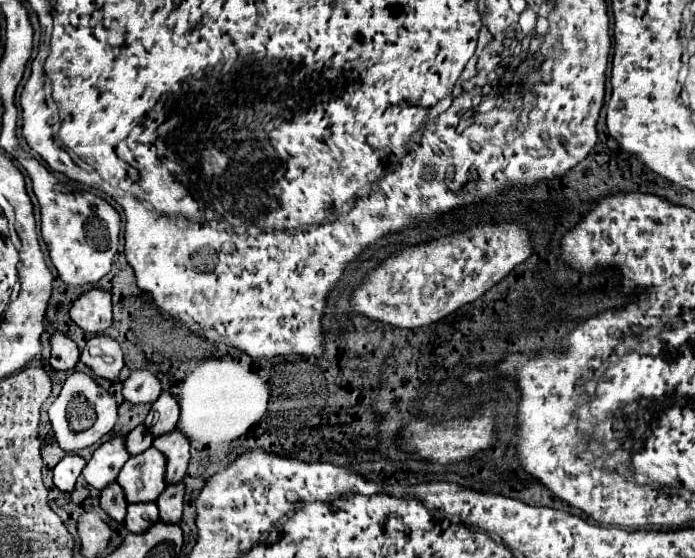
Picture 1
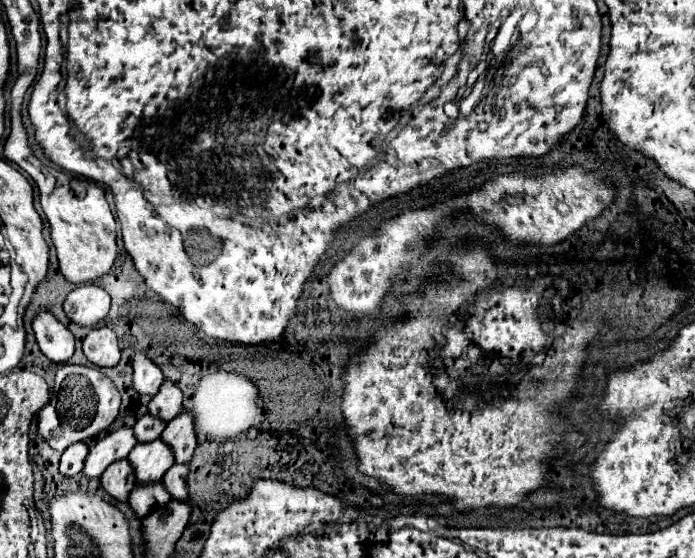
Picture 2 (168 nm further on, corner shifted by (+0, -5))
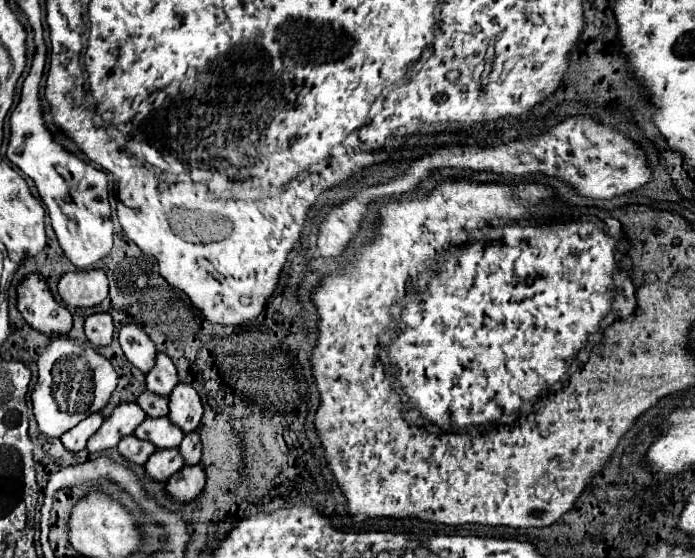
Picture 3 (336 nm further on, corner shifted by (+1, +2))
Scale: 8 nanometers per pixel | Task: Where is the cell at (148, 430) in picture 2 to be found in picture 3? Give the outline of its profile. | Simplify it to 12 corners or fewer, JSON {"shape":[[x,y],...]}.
{"shape":[[143,390],[137,404],[147,416],[167,416],[167,396]]}

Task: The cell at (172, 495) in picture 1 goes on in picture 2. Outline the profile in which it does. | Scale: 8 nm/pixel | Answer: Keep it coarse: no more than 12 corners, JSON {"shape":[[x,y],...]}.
{"shape":[[172,465],[162,483],[172,499],[188,499],[188,465]]}

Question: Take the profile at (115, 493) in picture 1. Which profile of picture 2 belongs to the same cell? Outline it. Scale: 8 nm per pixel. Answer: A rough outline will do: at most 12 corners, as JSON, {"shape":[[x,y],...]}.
{"shape":[[126,459],[112,463],[100,477],[102,489],[126,501],[134,471]]}

